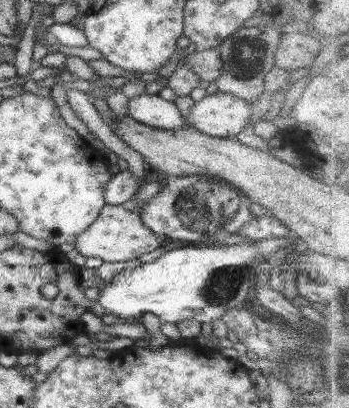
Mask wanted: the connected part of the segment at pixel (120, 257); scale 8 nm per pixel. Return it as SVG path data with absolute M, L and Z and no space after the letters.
M105 205L99 218L75 240L75 249L85 258L97 257L105 262L119 263L137 259L163 245L167 245L165 240L143 225L139 213L129 210L125 205Z

